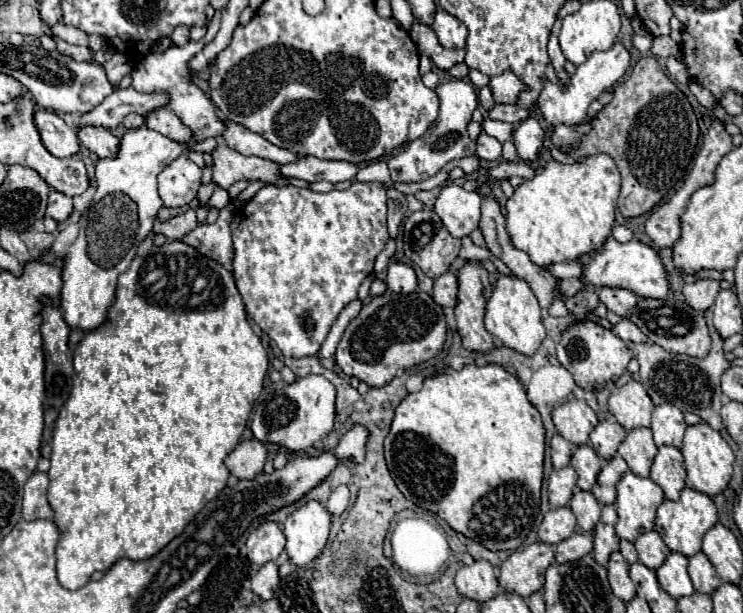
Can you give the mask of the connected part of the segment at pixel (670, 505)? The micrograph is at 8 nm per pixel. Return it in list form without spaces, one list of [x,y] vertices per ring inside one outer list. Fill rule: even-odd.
[[[684,488],[680,492],[678,500],[664,500],[660,504],[654,528],[662,536],[662,540],[666,542],[666,546],[670,550],[680,552],[684,556],[694,556],[696,552],[700,552],[702,538],[716,524],[716,520],[718,520],[718,516],[716,516],[716,506],[712,502],[712,498],[708,494],[704,494],[704,492]]]

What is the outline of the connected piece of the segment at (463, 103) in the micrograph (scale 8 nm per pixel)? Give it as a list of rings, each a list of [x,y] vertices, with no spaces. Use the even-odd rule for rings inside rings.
[[[450,80],[436,86],[436,94],[440,94],[440,118],[436,118],[430,134],[420,136],[418,140],[404,146],[402,152],[388,160],[392,182],[422,182],[438,174],[450,160],[466,158],[476,154],[476,142],[468,138],[466,126],[472,120],[472,112],[478,106],[476,90],[468,80]]]

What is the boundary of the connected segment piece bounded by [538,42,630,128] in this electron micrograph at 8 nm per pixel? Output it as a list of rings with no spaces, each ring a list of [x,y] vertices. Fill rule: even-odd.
[[[616,42],[610,50],[594,52],[592,56],[588,56],[588,60],[582,66],[578,66],[568,88],[562,88],[560,84],[552,84],[550,80],[544,80],[544,88],[540,92],[538,106],[540,106],[540,112],[544,114],[546,124],[550,128],[554,128],[556,124],[580,124],[582,120],[588,120],[586,110],[588,110],[590,102],[596,100],[608,88],[612,88],[626,74],[628,66],[630,66],[630,52],[624,44]]]

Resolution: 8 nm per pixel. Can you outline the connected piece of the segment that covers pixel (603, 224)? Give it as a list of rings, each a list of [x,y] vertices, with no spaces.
[[[606,154],[588,156],[582,164],[562,164],[550,162],[546,168],[536,172],[532,180],[522,182],[506,202],[506,228],[510,232],[512,244],[524,250],[534,264],[548,270],[548,266],[558,262],[572,262],[584,254],[590,254],[606,242],[614,226],[616,198],[620,192],[620,172],[614,160]]]

